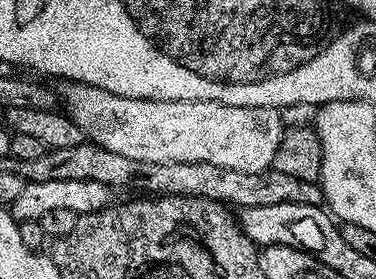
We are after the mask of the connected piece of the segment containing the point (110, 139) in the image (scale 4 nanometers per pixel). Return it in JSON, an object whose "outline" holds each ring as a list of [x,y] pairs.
{"outline":[[[65,82],[59,98],[65,101],[64,113],[72,118],[88,141],[119,152],[130,160],[143,160],[155,164],[182,162],[183,164],[219,164],[219,168],[235,168],[235,172],[263,172],[272,167],[279,140],[286,127],[281,124],[281,112],[276,106],[232,106],[211,100],[143,100],[128,98],[95,88],[86,82]]]}

